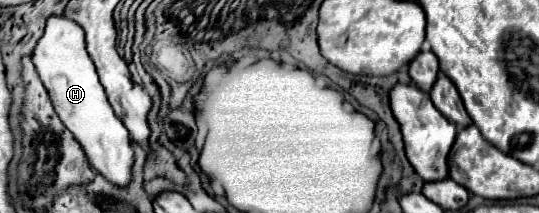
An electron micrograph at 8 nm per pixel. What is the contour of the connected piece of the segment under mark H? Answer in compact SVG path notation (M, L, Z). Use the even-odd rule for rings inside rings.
M49 18L45 34L33 52L33 64L53 98L53 106L63 120L63 124L81 140L81 146L87 154L89 166L105 176L107 180L127 186L133 166L133 148L129 142L129 132L123 122L113 114L113 108L107 102L105 90L97 78L95 64L85 50L85 32L81 26L73 24L67 18Z

